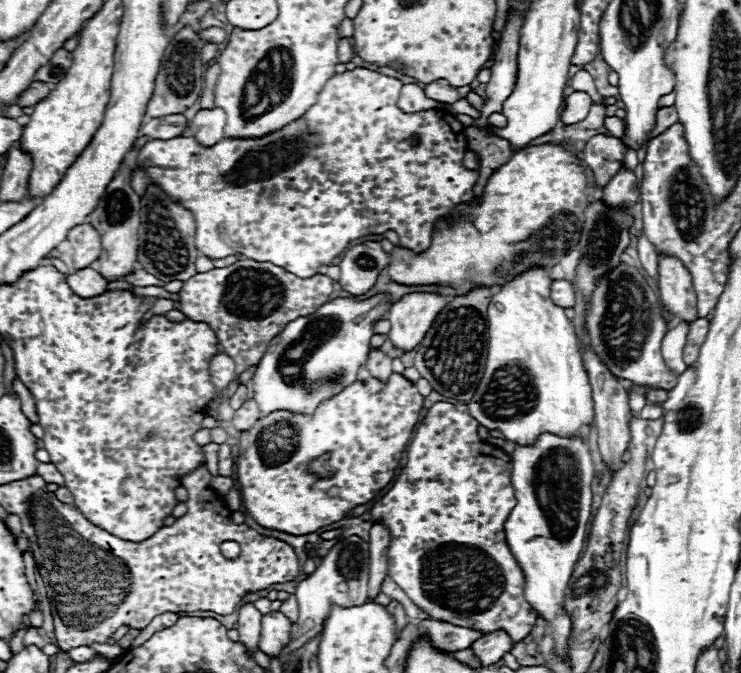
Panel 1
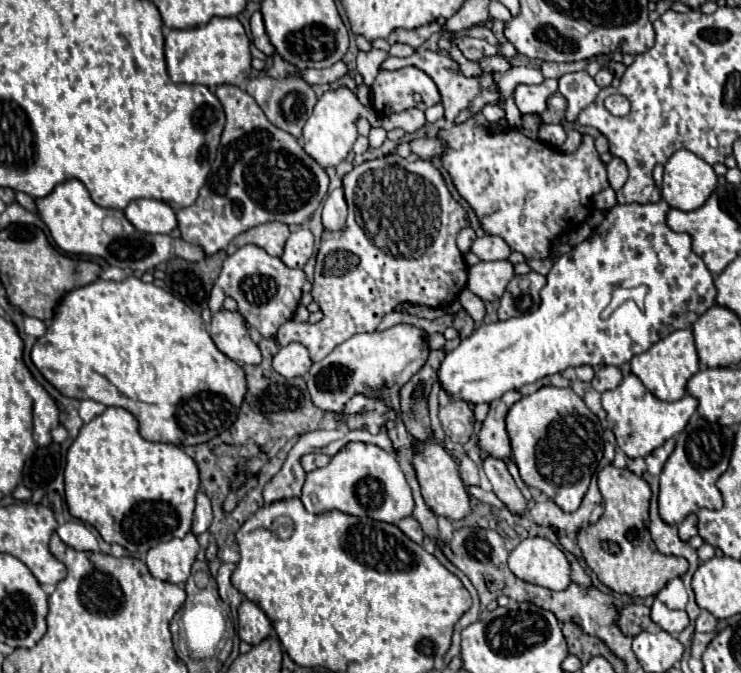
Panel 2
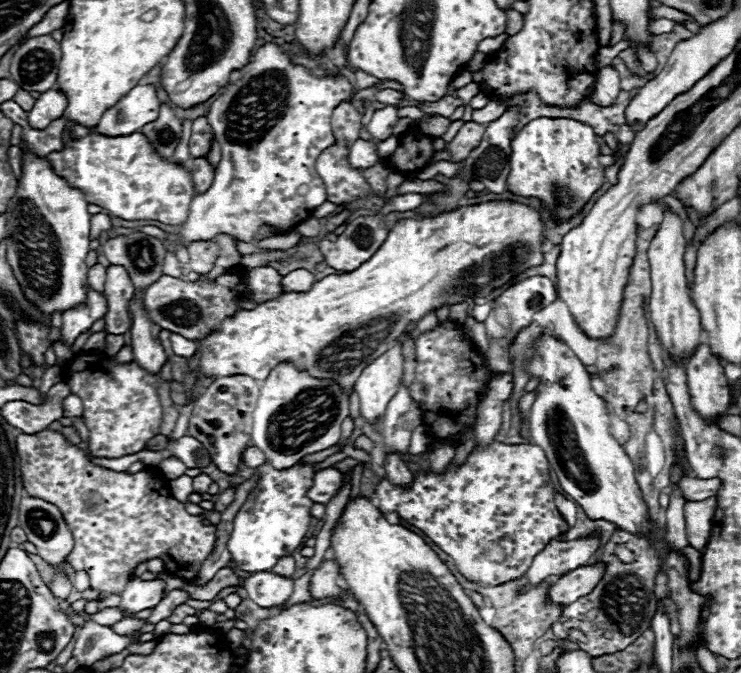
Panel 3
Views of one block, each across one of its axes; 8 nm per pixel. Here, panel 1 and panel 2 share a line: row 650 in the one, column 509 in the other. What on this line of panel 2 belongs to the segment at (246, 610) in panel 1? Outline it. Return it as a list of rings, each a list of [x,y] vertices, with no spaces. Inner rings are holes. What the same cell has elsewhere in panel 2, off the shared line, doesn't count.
[[[482,236],[476,238],[470,246],[470,250],[480,258],[480,260],[506,260],[510,256],[508,244],[500,236]]]

